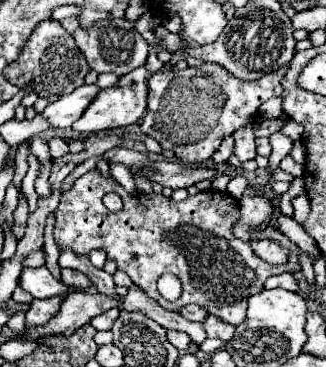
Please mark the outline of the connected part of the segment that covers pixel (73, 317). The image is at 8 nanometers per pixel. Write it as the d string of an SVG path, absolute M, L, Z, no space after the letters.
M72 291L62 301L60 311L48 323L36 325L36 327L26 327L20 337L28 339L28 341L38 341L40 337L46 337L46 335L70 335L76 329L80 329L82 325L90 323L92 317L96 317L112 307L118 307L118 305L120 305L120 299L112 299L102 293L90 295L86 291Z

